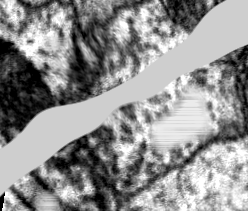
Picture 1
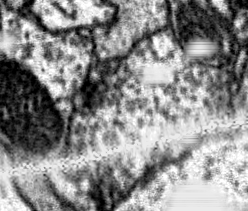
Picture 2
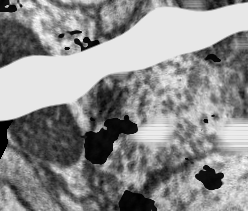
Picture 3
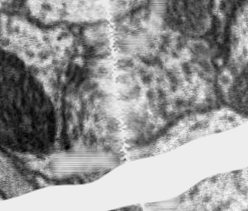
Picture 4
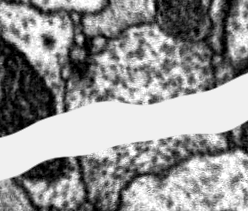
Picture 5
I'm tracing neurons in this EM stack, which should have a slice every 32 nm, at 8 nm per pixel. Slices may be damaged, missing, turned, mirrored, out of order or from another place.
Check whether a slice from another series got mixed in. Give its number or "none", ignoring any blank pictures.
none

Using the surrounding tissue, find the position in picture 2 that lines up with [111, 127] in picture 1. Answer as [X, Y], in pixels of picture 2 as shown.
[95, 124]

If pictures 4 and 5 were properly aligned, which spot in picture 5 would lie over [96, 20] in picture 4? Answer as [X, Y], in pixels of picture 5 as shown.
[92, 7]

